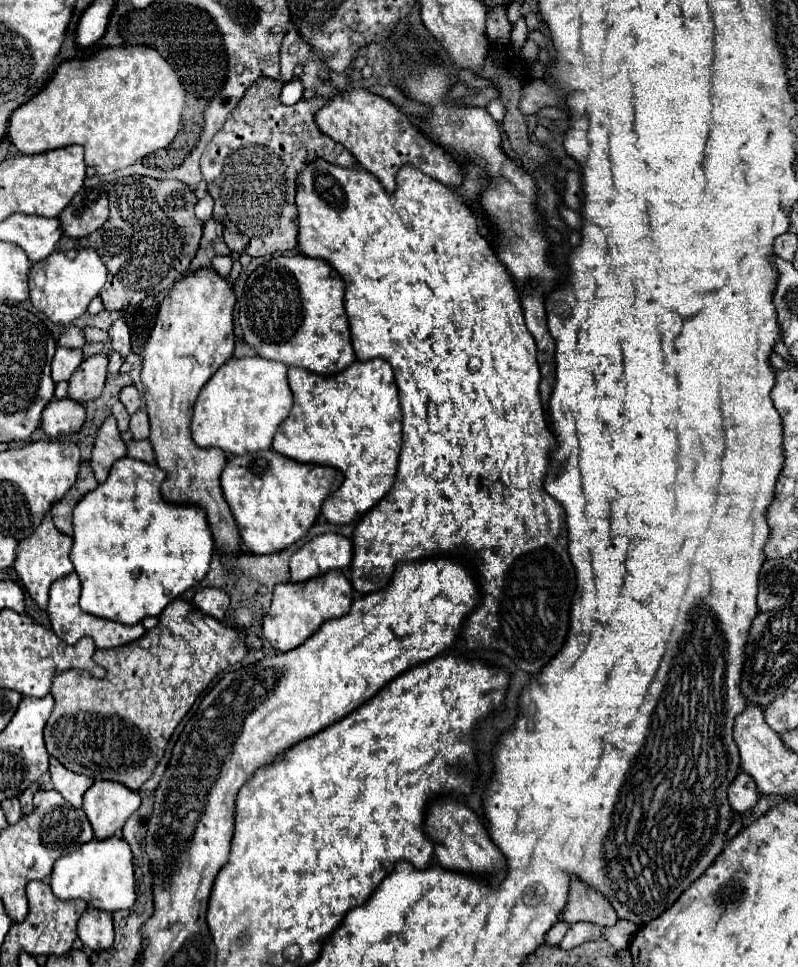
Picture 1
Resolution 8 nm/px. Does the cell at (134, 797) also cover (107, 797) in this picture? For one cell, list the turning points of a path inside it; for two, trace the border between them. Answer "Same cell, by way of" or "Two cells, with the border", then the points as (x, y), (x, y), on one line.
Same cell, by way of (121, 798)

